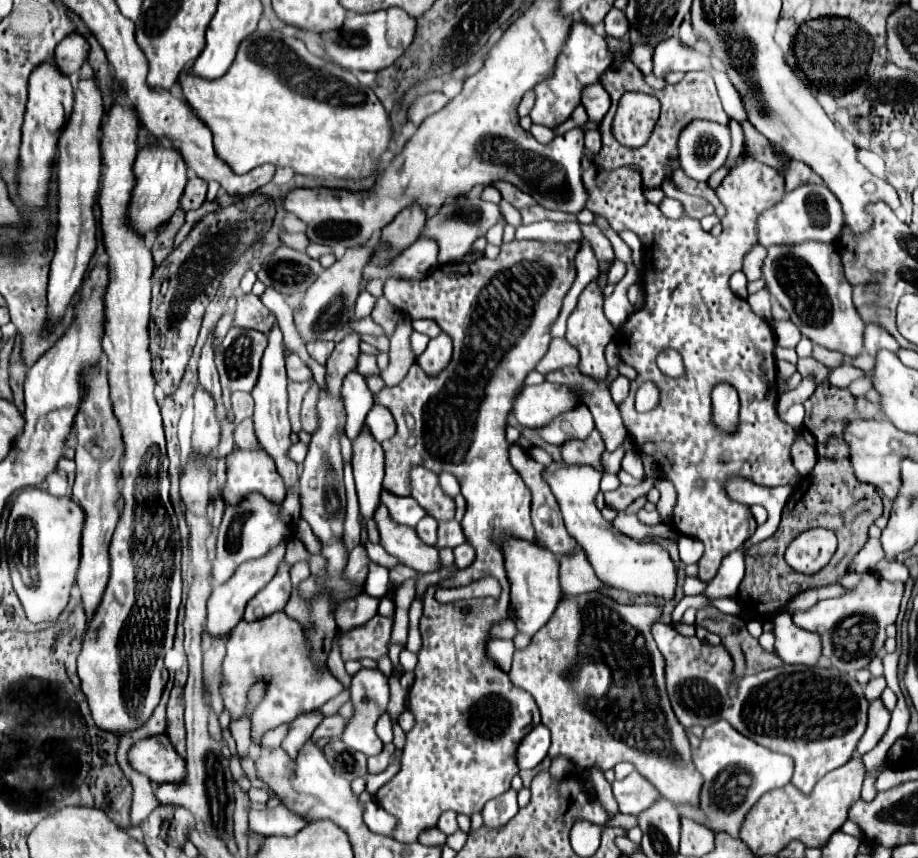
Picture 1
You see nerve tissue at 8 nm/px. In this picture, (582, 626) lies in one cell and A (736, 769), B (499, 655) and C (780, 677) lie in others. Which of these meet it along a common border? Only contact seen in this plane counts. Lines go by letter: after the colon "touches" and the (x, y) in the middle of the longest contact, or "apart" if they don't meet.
A: touches (699, 774)
B: touches (511, 660)
C: touches (664, 679)

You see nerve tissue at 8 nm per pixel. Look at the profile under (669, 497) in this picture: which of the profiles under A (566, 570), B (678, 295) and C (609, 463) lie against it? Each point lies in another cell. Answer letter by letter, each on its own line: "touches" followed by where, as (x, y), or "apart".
A: apart
B: touches (675, 493)
C: apart

